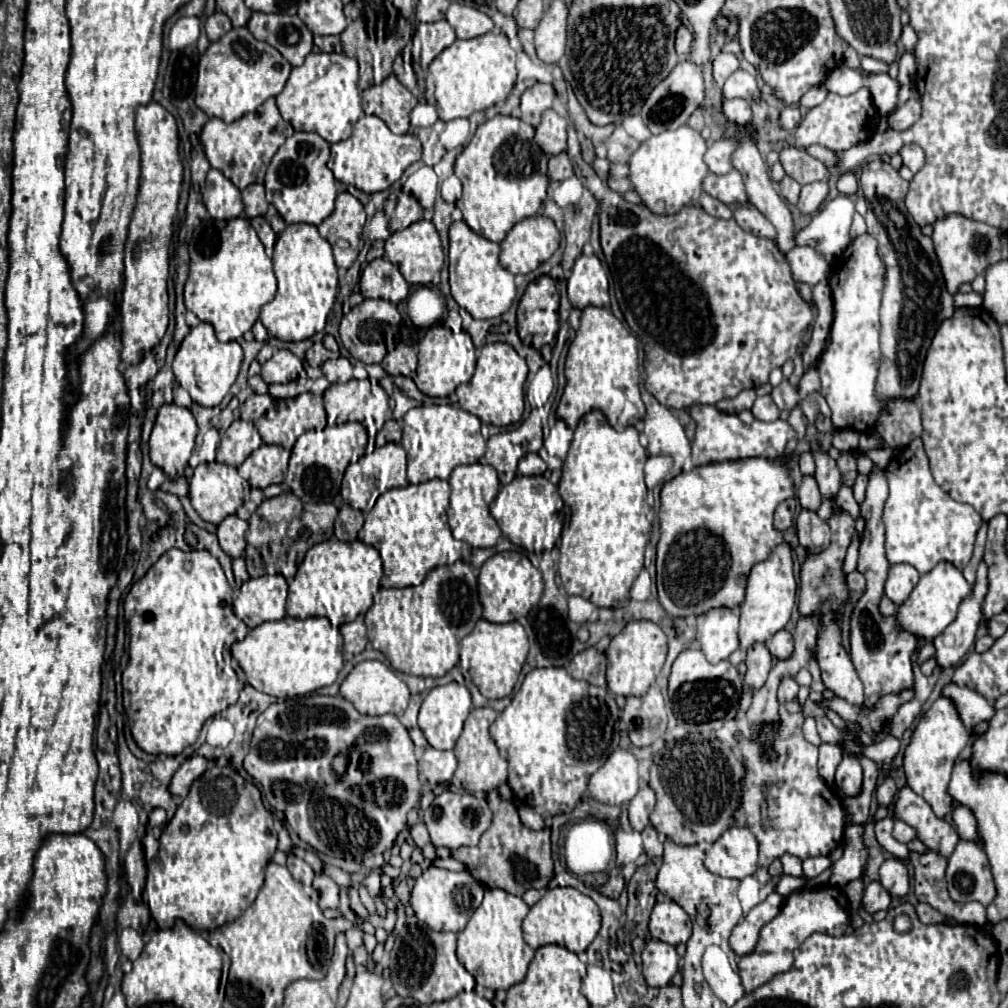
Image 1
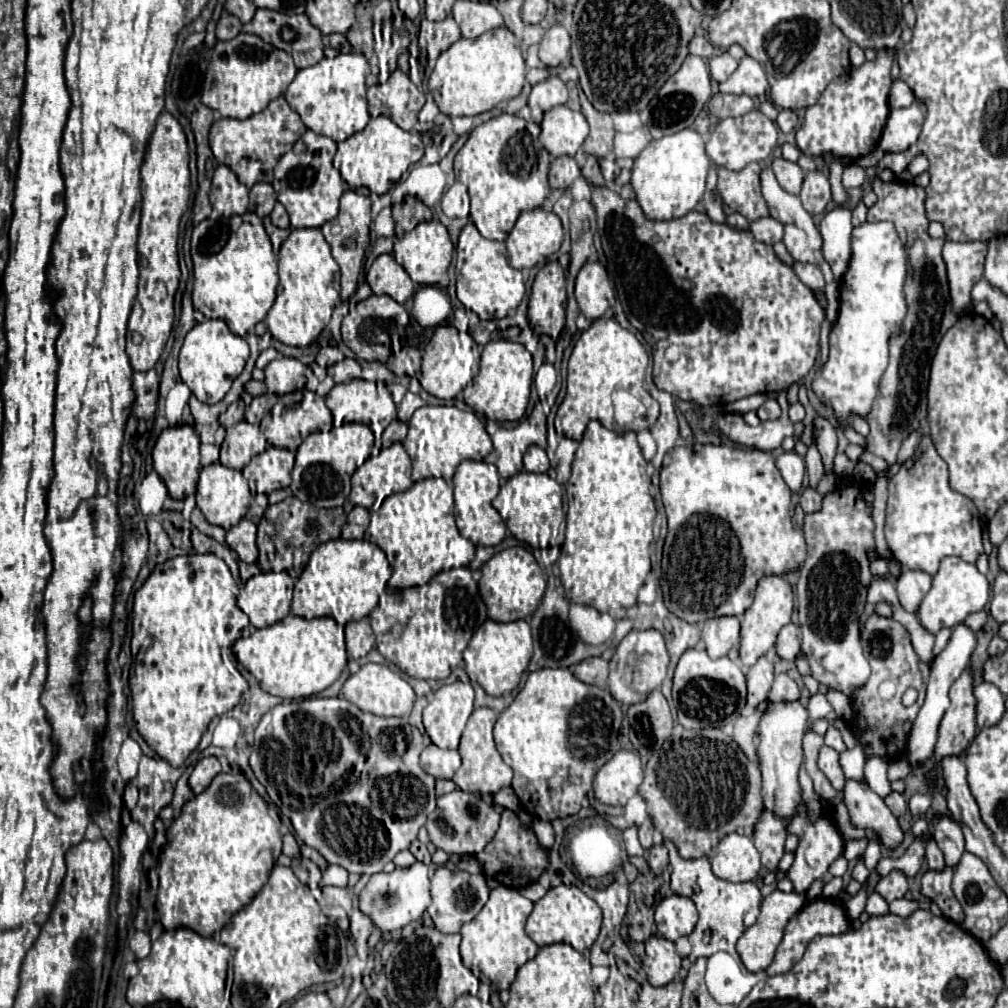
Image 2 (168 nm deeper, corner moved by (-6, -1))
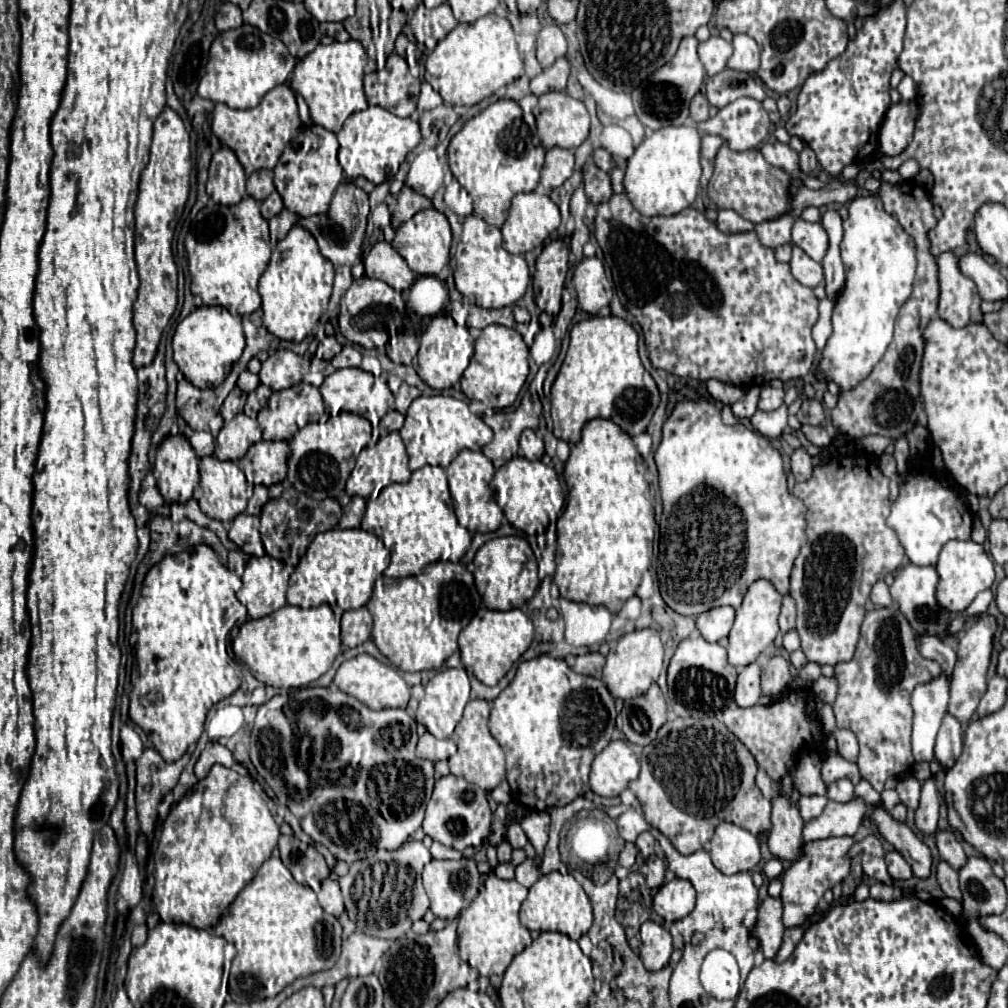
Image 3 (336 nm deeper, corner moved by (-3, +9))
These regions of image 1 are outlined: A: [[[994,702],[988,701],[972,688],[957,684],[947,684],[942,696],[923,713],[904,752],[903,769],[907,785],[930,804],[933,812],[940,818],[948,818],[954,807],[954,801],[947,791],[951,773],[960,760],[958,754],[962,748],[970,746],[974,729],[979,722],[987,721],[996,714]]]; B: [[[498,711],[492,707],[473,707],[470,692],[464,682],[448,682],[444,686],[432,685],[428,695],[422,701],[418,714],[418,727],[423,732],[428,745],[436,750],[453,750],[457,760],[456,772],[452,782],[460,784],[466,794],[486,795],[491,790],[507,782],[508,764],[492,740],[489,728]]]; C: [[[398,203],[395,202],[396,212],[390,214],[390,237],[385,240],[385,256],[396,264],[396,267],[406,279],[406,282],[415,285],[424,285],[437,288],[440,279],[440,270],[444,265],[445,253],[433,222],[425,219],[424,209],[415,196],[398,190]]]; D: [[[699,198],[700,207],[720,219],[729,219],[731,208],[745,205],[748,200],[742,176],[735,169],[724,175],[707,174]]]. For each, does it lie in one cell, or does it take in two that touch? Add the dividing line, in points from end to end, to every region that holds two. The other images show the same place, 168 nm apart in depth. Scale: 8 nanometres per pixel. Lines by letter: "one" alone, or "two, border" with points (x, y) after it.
A: two, border (942, 695), (951, 700), (959, 713), (961, 722), (972, 734)
B: two, border (473, 707), (463, 721), (462, 730), (455, 740), (453, 749)
C: two, border (424, 218), (418, 219), (402, 229), (391, 233)
D: two, border (702, 191), (719, 199), (730, 208)

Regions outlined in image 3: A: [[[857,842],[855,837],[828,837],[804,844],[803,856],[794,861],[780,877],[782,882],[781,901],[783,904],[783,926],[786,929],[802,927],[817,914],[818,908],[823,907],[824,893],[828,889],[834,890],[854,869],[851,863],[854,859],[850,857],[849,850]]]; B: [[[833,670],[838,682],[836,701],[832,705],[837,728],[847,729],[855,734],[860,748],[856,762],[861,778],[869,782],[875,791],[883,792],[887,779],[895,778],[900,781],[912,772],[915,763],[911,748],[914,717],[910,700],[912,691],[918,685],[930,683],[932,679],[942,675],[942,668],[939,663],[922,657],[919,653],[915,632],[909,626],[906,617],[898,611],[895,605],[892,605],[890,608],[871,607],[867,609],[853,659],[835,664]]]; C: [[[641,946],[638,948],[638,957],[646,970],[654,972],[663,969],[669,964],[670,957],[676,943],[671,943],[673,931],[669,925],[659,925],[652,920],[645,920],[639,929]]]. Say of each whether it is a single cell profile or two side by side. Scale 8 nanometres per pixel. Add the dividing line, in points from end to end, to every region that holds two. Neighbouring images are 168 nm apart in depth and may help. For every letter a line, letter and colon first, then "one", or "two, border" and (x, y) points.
A: one
B: one
C: one

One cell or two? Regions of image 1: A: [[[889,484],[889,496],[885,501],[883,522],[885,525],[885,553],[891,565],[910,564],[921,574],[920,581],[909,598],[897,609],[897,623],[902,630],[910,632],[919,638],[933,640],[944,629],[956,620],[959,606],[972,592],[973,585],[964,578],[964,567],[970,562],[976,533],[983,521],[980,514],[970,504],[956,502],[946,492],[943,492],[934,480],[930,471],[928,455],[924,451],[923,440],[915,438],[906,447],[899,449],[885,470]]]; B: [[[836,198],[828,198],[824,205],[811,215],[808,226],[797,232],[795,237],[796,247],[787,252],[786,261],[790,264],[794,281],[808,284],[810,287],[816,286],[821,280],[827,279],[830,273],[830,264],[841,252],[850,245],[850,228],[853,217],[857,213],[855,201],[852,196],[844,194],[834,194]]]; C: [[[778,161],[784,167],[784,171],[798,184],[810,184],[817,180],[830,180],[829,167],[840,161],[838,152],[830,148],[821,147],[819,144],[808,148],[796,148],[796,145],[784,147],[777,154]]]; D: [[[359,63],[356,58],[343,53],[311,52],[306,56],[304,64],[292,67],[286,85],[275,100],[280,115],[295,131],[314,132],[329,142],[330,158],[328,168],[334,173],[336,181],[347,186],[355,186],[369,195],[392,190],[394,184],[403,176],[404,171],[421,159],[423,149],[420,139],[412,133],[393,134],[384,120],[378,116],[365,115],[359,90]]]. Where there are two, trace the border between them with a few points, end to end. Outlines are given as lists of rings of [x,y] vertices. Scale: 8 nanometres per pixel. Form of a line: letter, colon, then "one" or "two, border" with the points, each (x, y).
A: two, border (962, 571), (953, 563), (941, 560), (931, 570), (921, 575)
B: two, border (796, 245), (807, 245), (813, 248), (829, 264)
C: two, border (805, 149), (809, 155), (819, 159), (828, 167)
D: two, border (364, 115), (355, 122), (351, 133), (347, 137), (331, 145)

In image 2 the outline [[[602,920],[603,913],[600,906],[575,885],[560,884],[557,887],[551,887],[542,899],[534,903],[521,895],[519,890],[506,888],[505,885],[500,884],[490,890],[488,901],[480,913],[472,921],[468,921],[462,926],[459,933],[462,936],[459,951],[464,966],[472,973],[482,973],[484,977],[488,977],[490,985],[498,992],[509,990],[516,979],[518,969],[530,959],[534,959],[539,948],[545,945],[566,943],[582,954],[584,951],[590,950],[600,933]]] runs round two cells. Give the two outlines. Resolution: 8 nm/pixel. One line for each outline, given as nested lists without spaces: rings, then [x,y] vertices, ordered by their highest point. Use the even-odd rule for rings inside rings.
[[[498,885],[490,890],[489,898],[480,913],[462,926],[459,951],[464,966],[472,973],[482,973],[490,979],[494,990],[509,990],[516,979],[518,969],[536,957],[539,947],[528,937],[525,923],[534,908],[534,902],[526,899],[519,890]]]
[[[560,884],[551,887],[542,899],[534,903],[532,913],[525,923],[525,931],[539,948],[554,943],[566,943],[583,954],[584,951],[590,950],[596,941],[602,920],[603,913],[594,899],[585,895],[575,885]]]

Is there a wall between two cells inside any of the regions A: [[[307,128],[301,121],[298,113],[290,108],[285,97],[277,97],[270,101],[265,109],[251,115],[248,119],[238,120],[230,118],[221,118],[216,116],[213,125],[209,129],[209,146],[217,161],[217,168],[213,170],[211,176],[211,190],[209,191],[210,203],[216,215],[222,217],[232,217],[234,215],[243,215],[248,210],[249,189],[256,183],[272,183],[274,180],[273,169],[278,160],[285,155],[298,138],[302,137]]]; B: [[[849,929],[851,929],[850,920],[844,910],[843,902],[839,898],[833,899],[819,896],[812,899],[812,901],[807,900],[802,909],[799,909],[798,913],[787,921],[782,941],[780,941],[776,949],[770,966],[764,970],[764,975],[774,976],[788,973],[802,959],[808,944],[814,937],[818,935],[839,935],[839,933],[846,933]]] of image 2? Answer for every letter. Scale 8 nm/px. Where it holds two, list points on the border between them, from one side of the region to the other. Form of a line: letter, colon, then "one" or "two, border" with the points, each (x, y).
A: two, border (218, 165), (220, 163), (225, 164), (248, 190)
B: one

